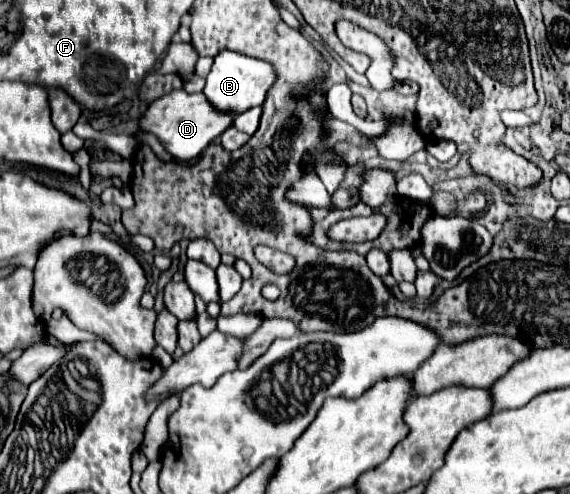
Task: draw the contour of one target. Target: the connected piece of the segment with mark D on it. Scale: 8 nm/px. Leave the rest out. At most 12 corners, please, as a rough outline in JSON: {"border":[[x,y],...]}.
{"border":[[172,90],[138,120],[188,162],[232,124],[202,92]]}

